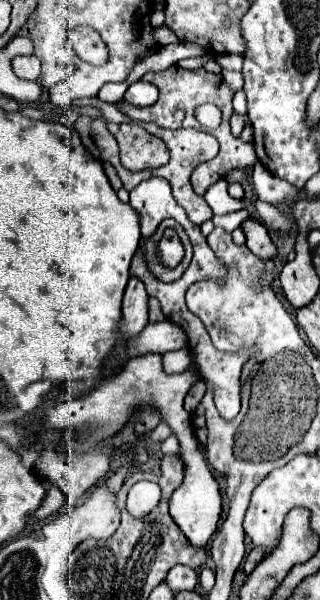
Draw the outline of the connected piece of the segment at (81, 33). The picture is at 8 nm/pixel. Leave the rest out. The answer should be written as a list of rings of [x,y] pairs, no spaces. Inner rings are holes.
[[[91,26],[73,28],[67,36],[67,42],[81,60],[85,60],[89,64],[105,64],[107,48],[105,48],[99,32],[95,32]]]

